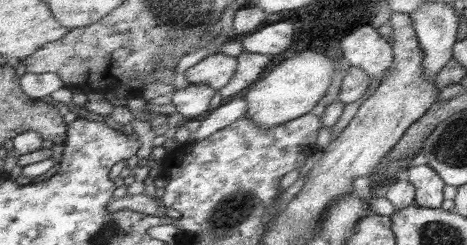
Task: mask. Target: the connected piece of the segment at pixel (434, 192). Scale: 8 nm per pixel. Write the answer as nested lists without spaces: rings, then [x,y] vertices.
[[[422,161],[412,164],[403,175],[414,186],[416,205],[441,207],[445,182],[430,166]]]

